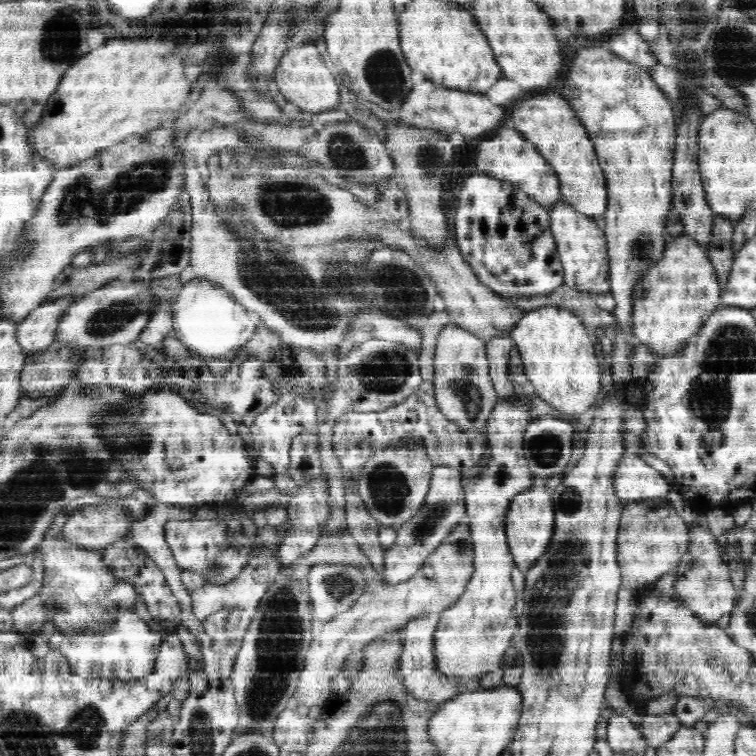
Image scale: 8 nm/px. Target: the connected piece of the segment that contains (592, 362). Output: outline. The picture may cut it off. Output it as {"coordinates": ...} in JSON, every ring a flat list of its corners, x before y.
{"coordinates":[[544,306,526,311,515,328,512,338,516,342,524,372,534,385,535,395,542,397,560,414,582,414,602,392,600,364,590,340,591,330,571,310]]}

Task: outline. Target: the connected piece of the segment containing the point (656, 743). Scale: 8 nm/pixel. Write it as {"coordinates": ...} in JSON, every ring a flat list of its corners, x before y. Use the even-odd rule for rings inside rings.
{"coordinates":[[673,712,663,715,643,713,640,728,648,746,659,749,683,725]]}

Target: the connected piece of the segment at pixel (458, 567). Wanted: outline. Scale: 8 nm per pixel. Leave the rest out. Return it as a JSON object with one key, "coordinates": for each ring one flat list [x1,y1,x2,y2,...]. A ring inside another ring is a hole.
{"coordinates":[[458,525,450,536,436,548,433,554,428,556,422,568,418,569,418,574,412,576,410,580,390,586,386,582,382,582,382,578,374,572,372,564,368,560,368,556,363,554,362,548,354,542,354,537,348,532,348,528,340,534,333,534,329,537,320,538,318,546,314,546,314,550,310,550,304,558,296,560,296,564,292,564,290,568,286,566,286,570,282,570,282,574,288,574,292,578,302,578,302,574,308,572,310,566,320,564,320,562,338,564,354,564,362,568,362,574,368,580,368,588,366,592,360,596,360,600,352,605,352,608,344,614,334,616,330,622,326,622,318,634,318,638,314,638,308,656,306,656,306,666,302,670,296,688,296,702,300,706,300,710,310,710,312,706,318,705,323,708,326,700,330,698,330,683,334,680,334,676,340,672,340,668,344,666,344,661,348,655,362,650,368,642,376,640,380,634,400,628,406,622,415,620,424,614,441,613,449,606,452,606,464,592,465,586,468,584,469,578,473,573,474,546,472,543,471,532,468,525]]}

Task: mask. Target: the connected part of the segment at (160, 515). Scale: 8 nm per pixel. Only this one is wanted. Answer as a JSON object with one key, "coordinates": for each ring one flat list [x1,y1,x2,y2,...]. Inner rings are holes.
{"coordinates":[[153,504,153,508,151,513,144,518,138,518,137,522,130,526,130,530,128,530,128,541,131,541,136,547,141,549,145,555,148,555,153,562,155,562,163,572,164,578,172,591,172,594,176,597,178,601,178,606,180,607,180,612,182,614,182,626,187,628,196,638,199,638,199,641,208,645,210,638,204,632,204,628,202,627,202,621,198,620,196,616,194,616,192,612,193,607,193,598,191,597,191,593,189,590,183,585,181,581,181,569,177,562,175,561,175,554,169,548,168,544,165,540,165,525,168,520,194,520,199,517,199,513,195,510,190,510,186,508,180,508,168,504]]}

